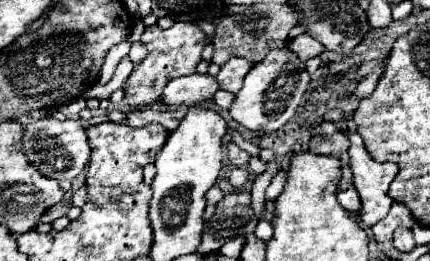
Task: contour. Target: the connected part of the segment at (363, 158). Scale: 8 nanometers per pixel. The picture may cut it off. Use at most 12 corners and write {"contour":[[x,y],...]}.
{"contour":[[350,133],[350,169],[362,201],[360,219],[372,227],[392,207],[388,187],[396,163],[368,157]]}

